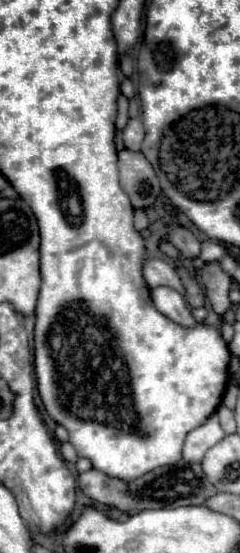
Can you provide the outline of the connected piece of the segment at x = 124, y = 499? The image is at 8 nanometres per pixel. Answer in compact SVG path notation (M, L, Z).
M183 459L173 465L159 467L151 473L145 473L143 477L129 483L109 477L97 469L91 469L79 475L79 487L93 501L103 503L103 505L113 505L127 513L137 513L143 509L173 509L173 507L183 507L183 505L201 505L205 497L211 497L217 493L213 485L205 481L205 473L201 473L201 465L187 463Z

